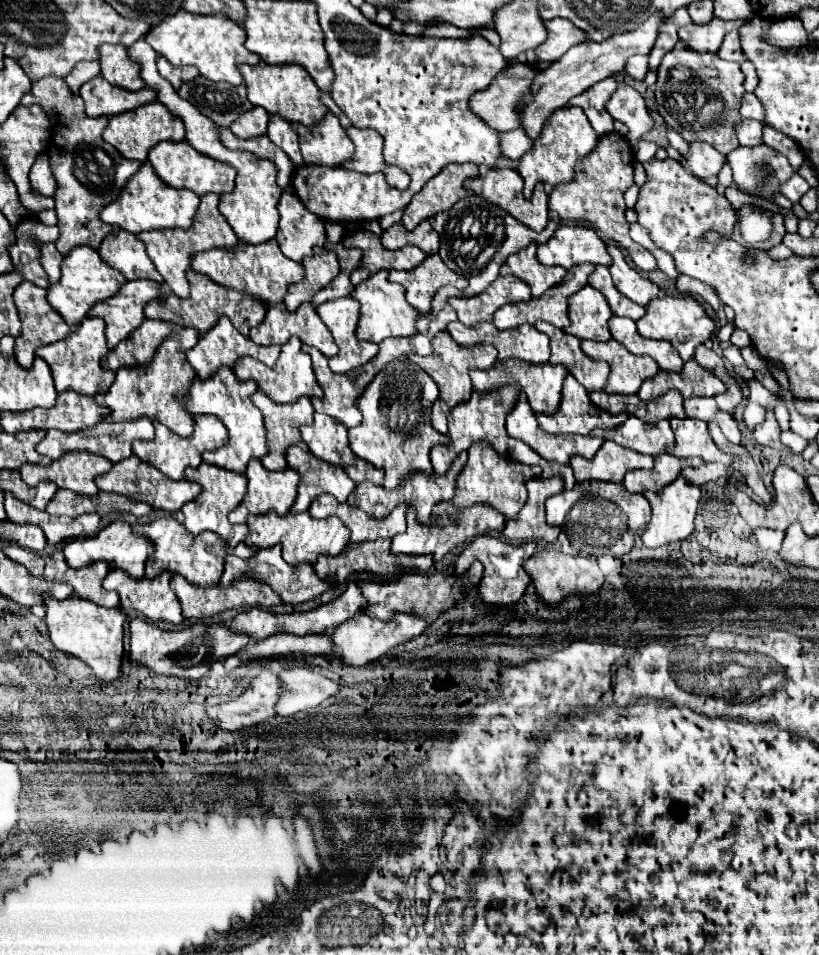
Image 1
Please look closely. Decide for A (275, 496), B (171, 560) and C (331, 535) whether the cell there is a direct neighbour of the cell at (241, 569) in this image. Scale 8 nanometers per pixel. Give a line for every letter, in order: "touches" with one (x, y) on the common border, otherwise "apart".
A: apart
B: touches (236, 556)
C: touches (283, 556)

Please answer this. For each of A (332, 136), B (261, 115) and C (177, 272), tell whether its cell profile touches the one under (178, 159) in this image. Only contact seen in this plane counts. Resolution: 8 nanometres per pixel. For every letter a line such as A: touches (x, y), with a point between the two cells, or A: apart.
A: apart
B: apart
C: touches (208, 193)

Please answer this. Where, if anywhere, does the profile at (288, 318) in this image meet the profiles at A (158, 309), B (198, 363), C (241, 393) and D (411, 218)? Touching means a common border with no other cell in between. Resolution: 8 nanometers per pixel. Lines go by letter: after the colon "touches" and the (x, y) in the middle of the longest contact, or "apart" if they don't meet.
A: touches (260, 323)
B: touches (261, 344)
C: apart
D: apart

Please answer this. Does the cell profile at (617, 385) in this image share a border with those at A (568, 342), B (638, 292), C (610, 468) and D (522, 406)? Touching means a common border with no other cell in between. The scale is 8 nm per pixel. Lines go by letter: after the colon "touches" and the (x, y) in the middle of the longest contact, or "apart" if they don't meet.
A: touches (597, 359)
B: apart
C: apart
D: apart

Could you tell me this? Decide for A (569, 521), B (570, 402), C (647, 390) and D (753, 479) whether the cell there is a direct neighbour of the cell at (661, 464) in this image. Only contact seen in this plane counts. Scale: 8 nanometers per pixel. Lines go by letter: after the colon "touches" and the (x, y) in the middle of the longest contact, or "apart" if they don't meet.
A: touches (630, 491)
B: apart
C: apart
D: apart

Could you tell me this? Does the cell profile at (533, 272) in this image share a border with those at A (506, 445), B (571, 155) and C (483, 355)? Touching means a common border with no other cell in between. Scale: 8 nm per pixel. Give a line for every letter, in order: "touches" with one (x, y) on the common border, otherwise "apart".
A: apart
B: apart
C: apart

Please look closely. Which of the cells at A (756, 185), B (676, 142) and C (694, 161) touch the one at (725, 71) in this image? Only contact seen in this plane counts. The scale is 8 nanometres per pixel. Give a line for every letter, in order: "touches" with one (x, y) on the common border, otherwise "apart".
A: touches (732, 151)
B: touches (679, 134)
C: touches (709, 145)

